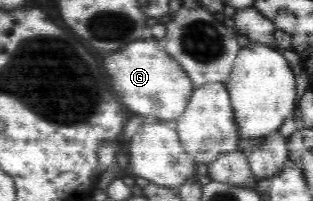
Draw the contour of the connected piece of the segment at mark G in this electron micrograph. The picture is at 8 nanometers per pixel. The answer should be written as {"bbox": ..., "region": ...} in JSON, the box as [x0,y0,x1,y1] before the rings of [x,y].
{"bbox":[103,39,195,122],"region":[[[155,39],[133,41],[125,49],[107,55],[103,65],[111,79],[111,90],[125,111],[149,115],[149,119],[175,122],[185,112],[195,88],[181,64],[169,57]]]}

